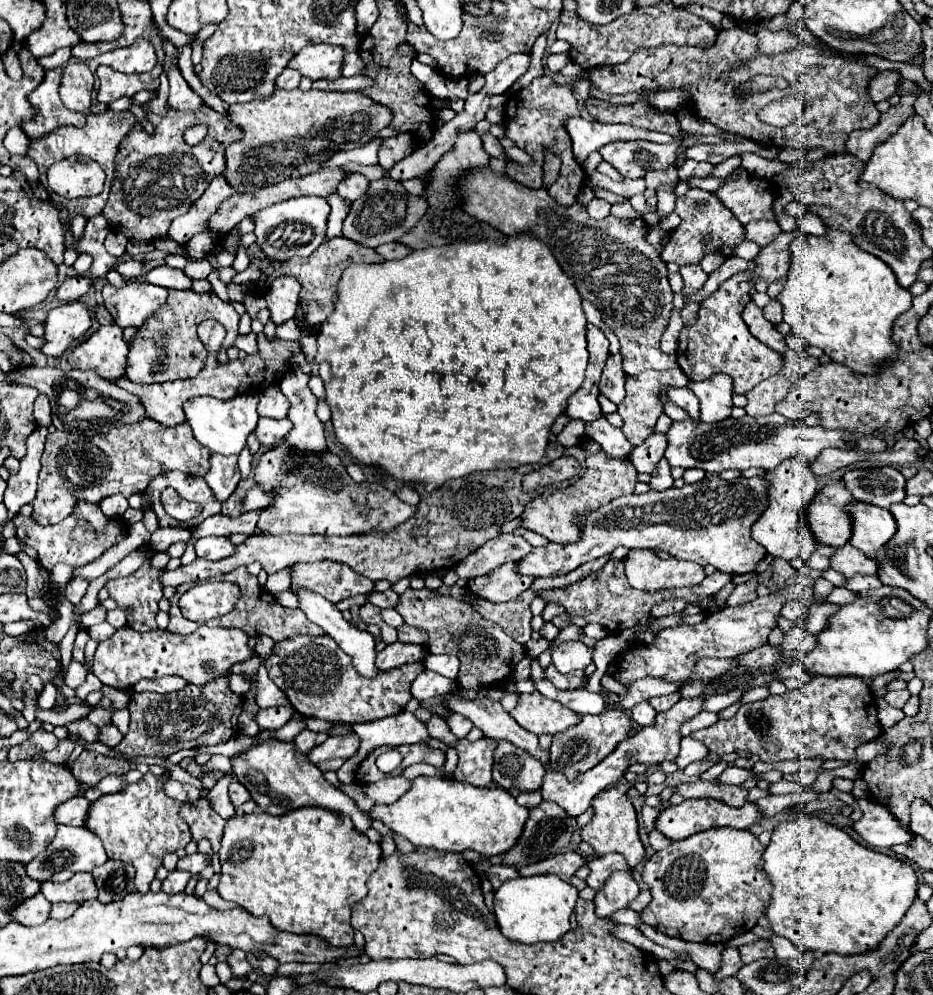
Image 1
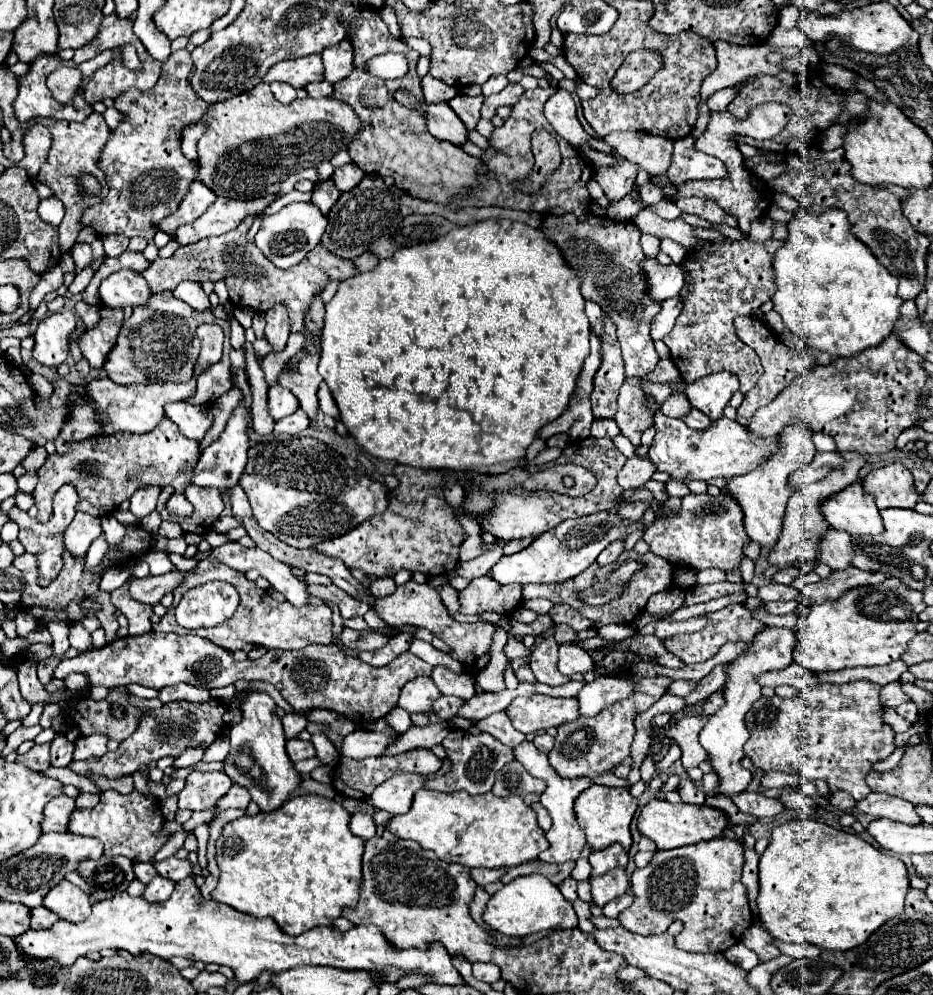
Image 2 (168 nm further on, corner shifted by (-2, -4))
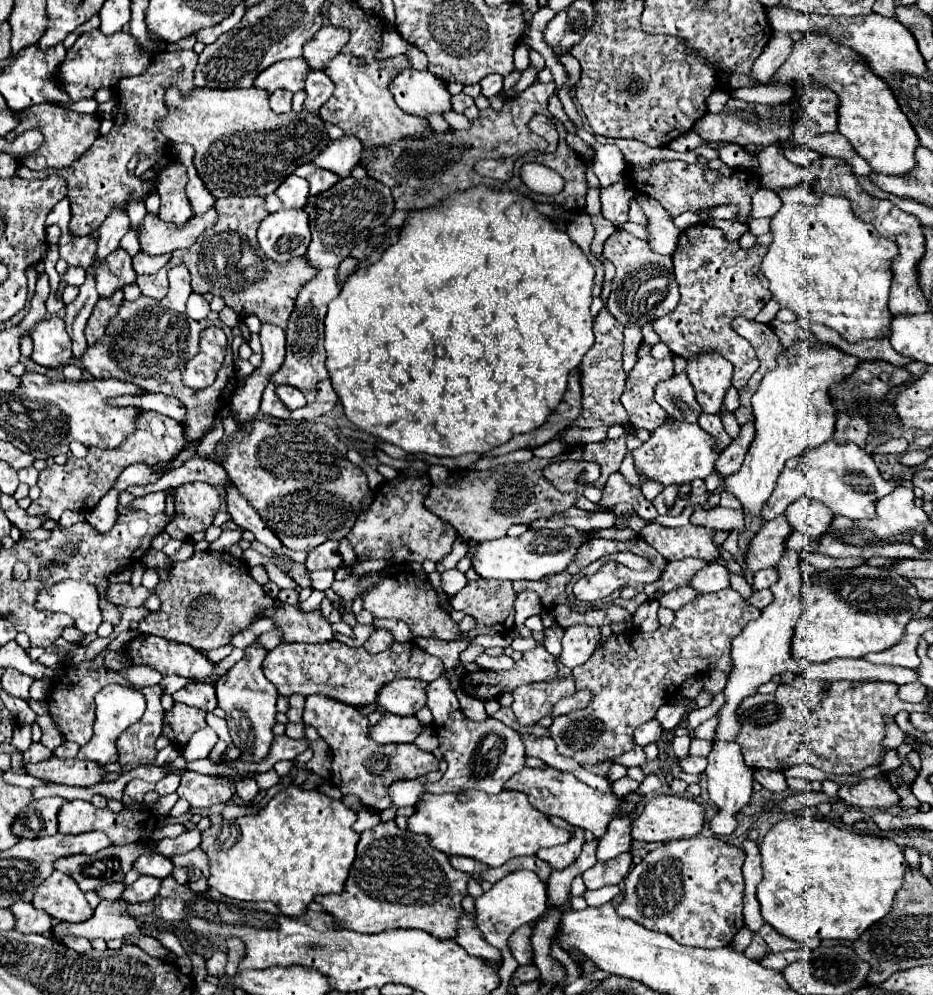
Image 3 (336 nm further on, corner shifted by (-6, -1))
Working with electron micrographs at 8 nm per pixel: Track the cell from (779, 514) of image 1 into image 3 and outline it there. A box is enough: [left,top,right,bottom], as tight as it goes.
[725,339,857,519]

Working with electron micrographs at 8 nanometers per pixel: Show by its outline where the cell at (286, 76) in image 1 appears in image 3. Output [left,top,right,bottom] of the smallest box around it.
[269,91,293,113]

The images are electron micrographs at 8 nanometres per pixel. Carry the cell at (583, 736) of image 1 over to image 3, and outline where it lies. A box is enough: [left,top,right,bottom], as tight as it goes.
[549,587,761,763]

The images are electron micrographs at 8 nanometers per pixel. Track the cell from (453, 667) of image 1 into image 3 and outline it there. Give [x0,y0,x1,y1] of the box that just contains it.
[425,677,525,793]

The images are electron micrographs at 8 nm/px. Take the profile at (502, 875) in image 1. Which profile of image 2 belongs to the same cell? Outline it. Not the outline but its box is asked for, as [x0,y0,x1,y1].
[471,868,505,886]

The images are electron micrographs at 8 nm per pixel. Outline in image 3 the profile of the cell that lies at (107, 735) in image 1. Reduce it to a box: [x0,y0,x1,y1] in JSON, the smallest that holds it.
[79,685,146,763]

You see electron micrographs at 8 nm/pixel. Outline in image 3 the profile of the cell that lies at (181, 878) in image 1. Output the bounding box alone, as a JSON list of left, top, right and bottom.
[121,875,161,905]

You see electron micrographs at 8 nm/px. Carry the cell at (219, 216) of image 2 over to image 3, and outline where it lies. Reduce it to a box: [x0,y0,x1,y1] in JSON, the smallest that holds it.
[137,209,217,255]

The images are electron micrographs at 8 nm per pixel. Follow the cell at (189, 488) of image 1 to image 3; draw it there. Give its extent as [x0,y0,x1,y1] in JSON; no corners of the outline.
[165,483,221,541]

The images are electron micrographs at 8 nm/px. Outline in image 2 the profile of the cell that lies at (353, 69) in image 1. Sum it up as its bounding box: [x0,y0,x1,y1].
[321,40,353,84]

